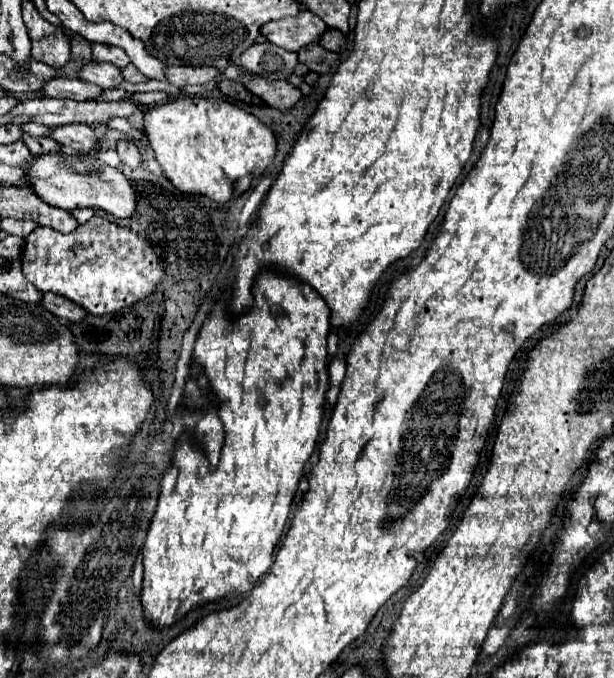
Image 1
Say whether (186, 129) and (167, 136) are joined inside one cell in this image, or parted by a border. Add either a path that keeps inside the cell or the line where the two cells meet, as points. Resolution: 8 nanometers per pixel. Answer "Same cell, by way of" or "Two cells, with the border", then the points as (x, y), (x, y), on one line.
Same cell, by way of (177, 138)

